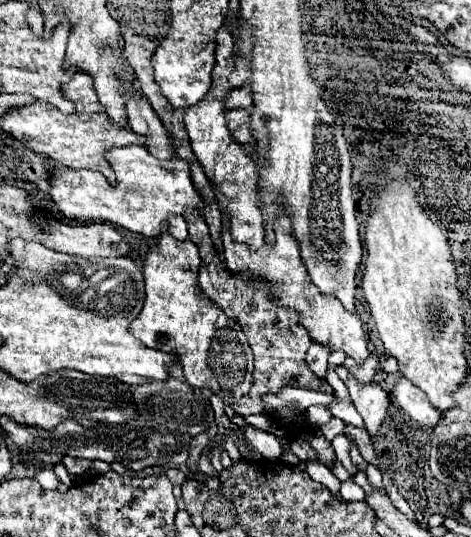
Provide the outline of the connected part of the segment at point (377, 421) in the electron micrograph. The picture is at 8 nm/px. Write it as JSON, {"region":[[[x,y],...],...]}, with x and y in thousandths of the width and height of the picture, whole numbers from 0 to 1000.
{"region":[[[715,682],[711,693],[737,715],[741,734],[745,734],[745,749],[754,752],[758,767],[771,775],[779,804],[788,812],[796,812],[813,778],[817,778],[817,767],[826,756],[826,734],[800,711],[766,715],[732,682]]]}

